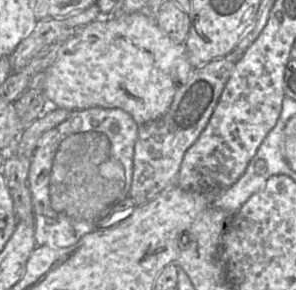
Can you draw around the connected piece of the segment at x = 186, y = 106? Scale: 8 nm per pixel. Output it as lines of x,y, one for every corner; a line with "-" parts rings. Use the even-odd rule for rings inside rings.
233,50
220,59
193,68
186,84
174,97
169,110
159,119
139,125
129,192
137,205
143,205
166,189
177,185
184,155
207,126
239,57

